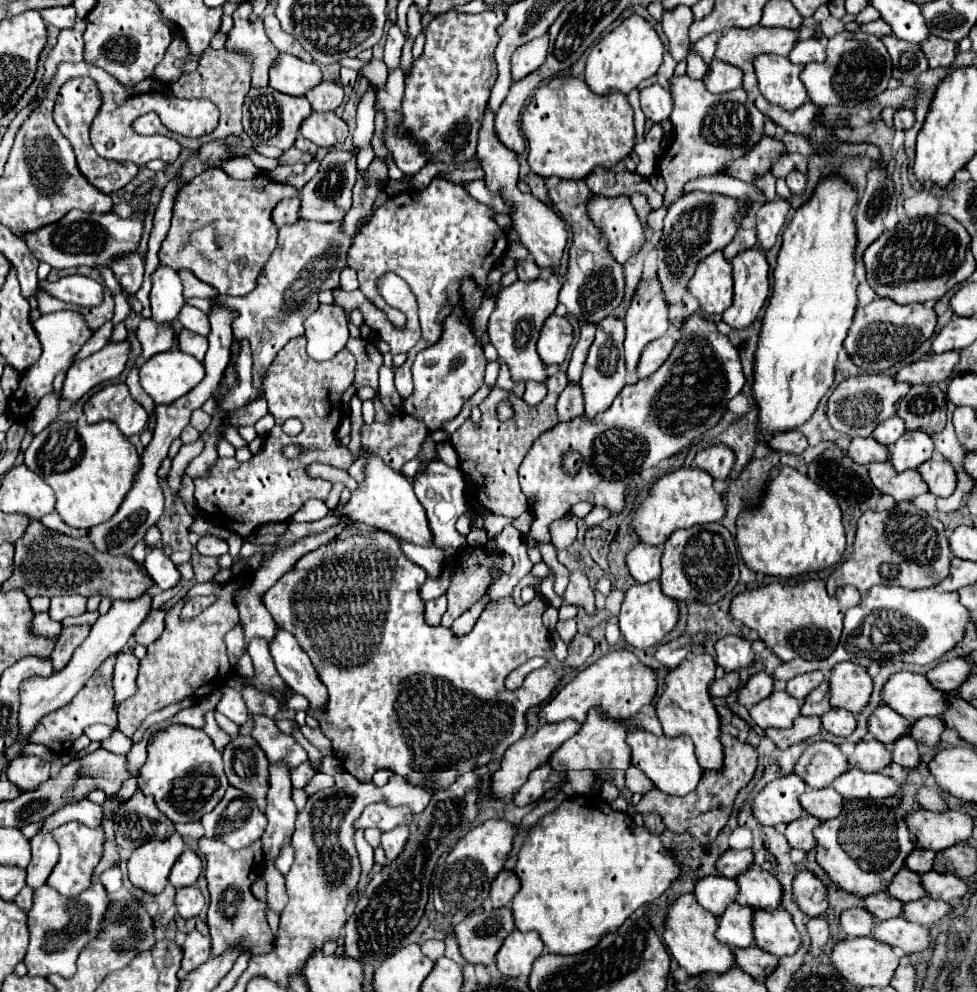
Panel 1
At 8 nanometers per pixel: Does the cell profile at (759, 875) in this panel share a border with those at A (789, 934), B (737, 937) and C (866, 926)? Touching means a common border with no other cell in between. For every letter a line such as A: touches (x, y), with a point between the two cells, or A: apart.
A: touches (767, 908)
B: touches (744, 905)
C: apart

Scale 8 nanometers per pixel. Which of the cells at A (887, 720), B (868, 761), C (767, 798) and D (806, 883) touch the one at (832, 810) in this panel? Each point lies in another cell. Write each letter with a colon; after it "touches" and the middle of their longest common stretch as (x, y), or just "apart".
A: apart
B: apart
C: touches (800, 801)
D: apart

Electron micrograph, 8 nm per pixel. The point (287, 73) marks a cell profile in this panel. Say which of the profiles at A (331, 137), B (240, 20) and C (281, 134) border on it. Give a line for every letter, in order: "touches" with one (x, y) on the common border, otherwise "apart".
A: apart
B: touches (269, 69)
C: touches (284, 92)

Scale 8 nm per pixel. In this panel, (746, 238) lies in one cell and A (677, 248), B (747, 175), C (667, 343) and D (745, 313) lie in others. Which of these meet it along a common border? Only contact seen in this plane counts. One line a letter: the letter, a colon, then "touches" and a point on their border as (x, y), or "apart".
A: touches (732, 238)
B: apart
C: apart
D: touches (741, 250)

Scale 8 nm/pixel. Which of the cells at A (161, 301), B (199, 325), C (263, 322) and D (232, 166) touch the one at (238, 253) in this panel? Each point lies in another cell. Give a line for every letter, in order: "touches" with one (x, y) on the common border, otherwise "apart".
A: touches (169, 267)
B: apart
C: touches (261, 274)
D: touches (234, 177)

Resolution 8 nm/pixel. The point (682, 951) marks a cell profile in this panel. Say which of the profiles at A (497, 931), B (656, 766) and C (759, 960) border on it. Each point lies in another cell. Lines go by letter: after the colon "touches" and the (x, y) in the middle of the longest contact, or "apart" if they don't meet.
A: apart
B: apart
C: touches (734, 956)

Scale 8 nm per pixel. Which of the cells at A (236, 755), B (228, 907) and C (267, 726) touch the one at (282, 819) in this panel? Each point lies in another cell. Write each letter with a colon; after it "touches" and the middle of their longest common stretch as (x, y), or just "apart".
A: touches (268, 787)
B: touches (262, 849)
C: touches (283, 763)

